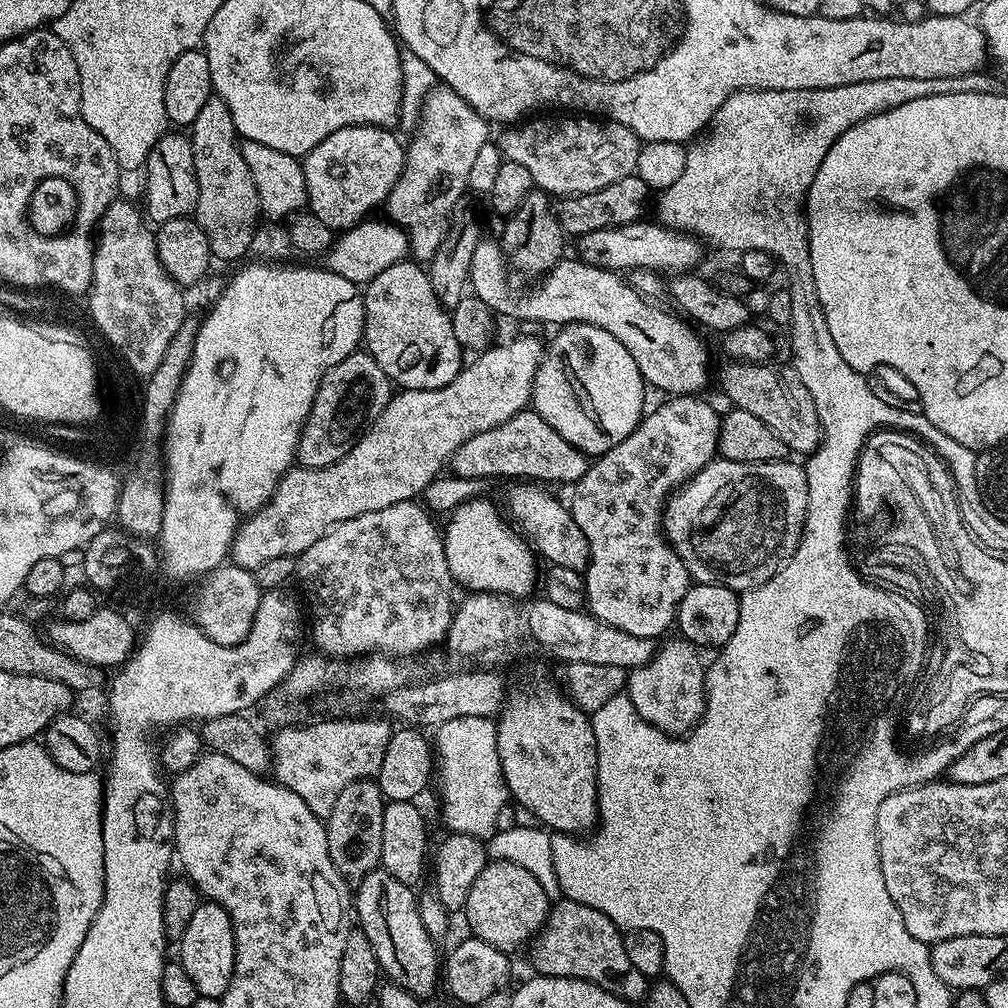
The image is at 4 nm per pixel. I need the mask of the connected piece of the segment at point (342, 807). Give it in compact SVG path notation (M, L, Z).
M375 779L355 780L338 794L338 802L334 802L334 810L326 818L328 830L328 849L334 866L349 882L359 882L366 874L377 871L381 867L382 858L382 814L386 801L380 792L379 783Z

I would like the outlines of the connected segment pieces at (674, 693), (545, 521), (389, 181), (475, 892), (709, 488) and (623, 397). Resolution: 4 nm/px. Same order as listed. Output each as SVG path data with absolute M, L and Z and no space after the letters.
M683 638L667 640L663 641L665 644L661 648L659 645L655 649L650 662L633 668L627 673L626 694L630 698L634 710L638 710L640 717L646 722L650 722L650 726L662 730L670 737L679 738L691 732L704 719L704 702L706 699L704 677L706 675L706 664L705 661L700 661L699 654L701 655L701 653L690 641Z
M527 483L517 484L520 485L508 492L508 508L512 511L511 519L515 527L526 534L533 549L543 559L545 556L549 565L569 568L581 574L587 572L588 565L592 562L590 546L586 542L586 534L582 534L582 530L574 522L571 511L565 505L563 508L554 497L547 496L536 488L527 488L524 485Z
M355 124L334 130L314 150L302 157L308 202L307 211L319 224L333 230L353 228L383 205L404 173L406 148L389 129L374 124Z
M489 859L474 886L470 886L470 894L466 894L462 917L475 939L490 942L490 946L498 950L515 954L547 924L549 911L550 898L533 874L512 862Z
M717 459L715 462L707 464L693 480L689 480L667 501L662 513L662 524L666 529L667 539L671 547L679 550L680 559L684 561L684 567L688 569L689 576L697 584L721 584L730 590L743 594L751 588L762 586L774 578L787 564L788 559L796 553L796 548L800 545L800 540L804 537L804 524L808 518L808 473L803 467L791 464L791 459L775 460L765 464L743 464L740 460Z
M577 322L565 324L557 332L560 333L558 333L552 341L547 341L544 359L540 361L540 365L536 371L534 386L532 387L531 407L543 420L554 428L556 433L558 433L567 444L574 446L579 452L584 453L584 455L589 458L599 458L603 456L605 452L618 447L618 445L640 425L641 420L644 419L646 415L646 407L644 408L644 391L646 391L644 376L638 370L638 362L634 362L634 358L630 358L630 350L626 350L626 346L622 346L622 342L618 342L618 338L614 338L614 334L610 334L606 330L602 330L593 324L579 324Z

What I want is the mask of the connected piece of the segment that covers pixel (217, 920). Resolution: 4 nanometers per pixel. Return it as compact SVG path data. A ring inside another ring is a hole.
M201 902L198 910L190 917L190 926L186 926L186 934L178 941L180 956L178 962L190 974L190 982L194 982L197 996L219 1000L226 994L230 986L230 978L234 974L236 947L234 946L234 930L230 922L230 914L220 904Z

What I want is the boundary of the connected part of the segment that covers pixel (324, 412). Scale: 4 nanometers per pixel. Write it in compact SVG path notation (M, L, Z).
M367 351L351 352L345 360L338 362L338 366L329 370L318 386L312 409L304 429L300 431L300 441L296 443L296 460L306 468L325 468L338 462L355 446L361 435L368 403L372 400L373 413L376 414L388 404L388 388L390 384L384 372Z

